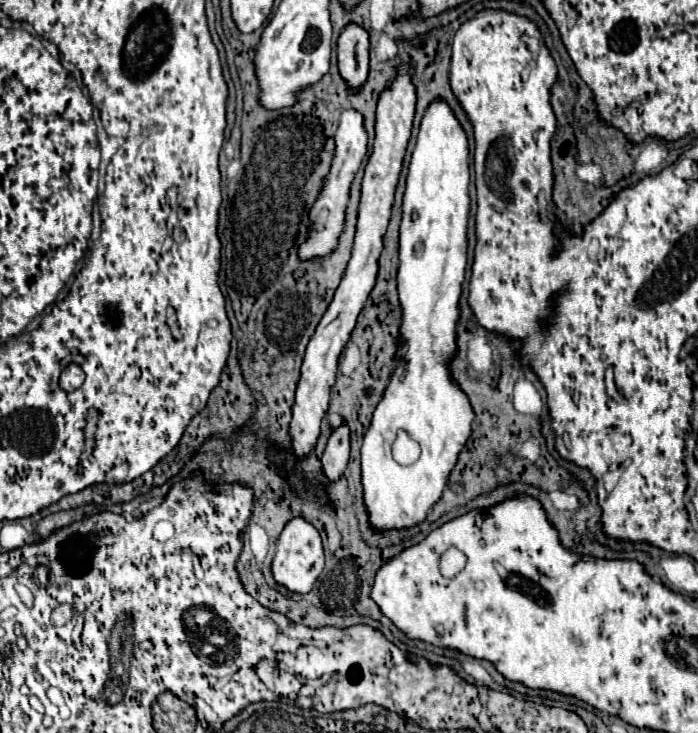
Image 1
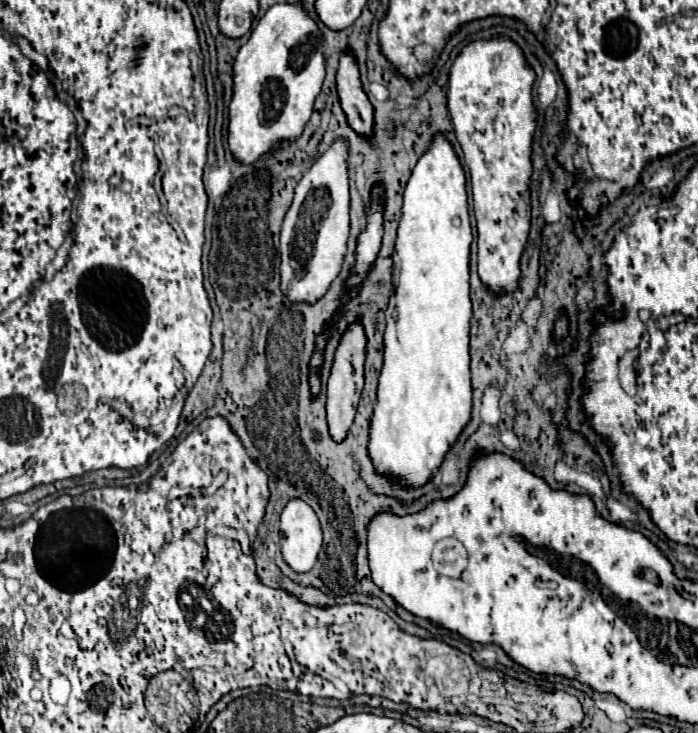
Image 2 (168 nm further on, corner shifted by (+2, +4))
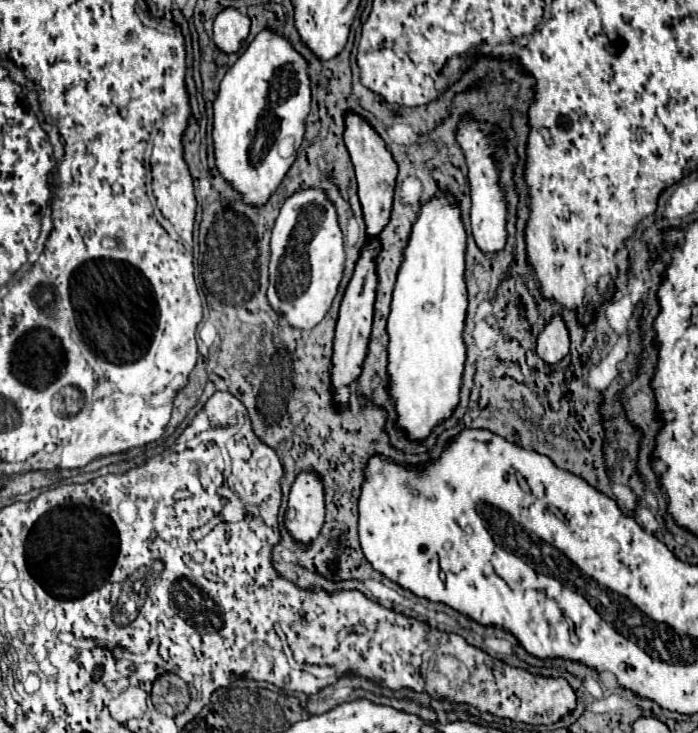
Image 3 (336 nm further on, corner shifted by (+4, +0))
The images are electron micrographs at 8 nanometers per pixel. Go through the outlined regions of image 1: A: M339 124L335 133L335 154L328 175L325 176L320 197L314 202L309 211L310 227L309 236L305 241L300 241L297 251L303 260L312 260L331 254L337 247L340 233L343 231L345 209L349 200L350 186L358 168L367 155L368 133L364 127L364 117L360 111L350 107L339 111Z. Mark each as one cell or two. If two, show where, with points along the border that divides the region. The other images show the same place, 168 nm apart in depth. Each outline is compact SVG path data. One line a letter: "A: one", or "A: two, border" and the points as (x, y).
A: one

